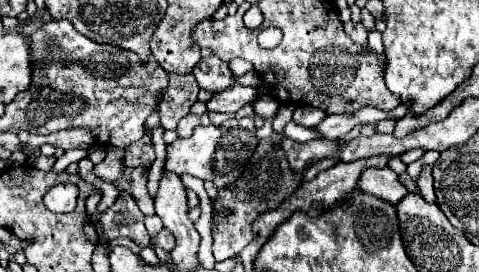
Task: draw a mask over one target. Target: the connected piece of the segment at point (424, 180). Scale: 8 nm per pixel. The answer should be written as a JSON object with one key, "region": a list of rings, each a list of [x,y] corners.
{"region":[[[426,165],[426,167],[422,167],[422,171],[420,171],[420,177],[418,177],[418,189],[420,189],[420,193],[422,193],[422,197],[428,201],[428,203],[434,203],[436,201],[436,197],[434,197],[434,185],[432,185],[432,167],[430,165]]]}

